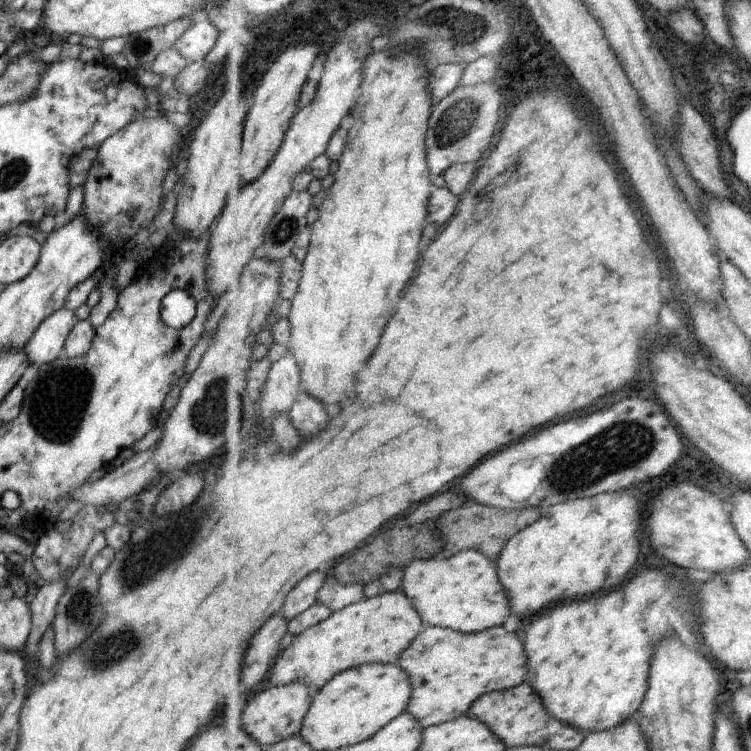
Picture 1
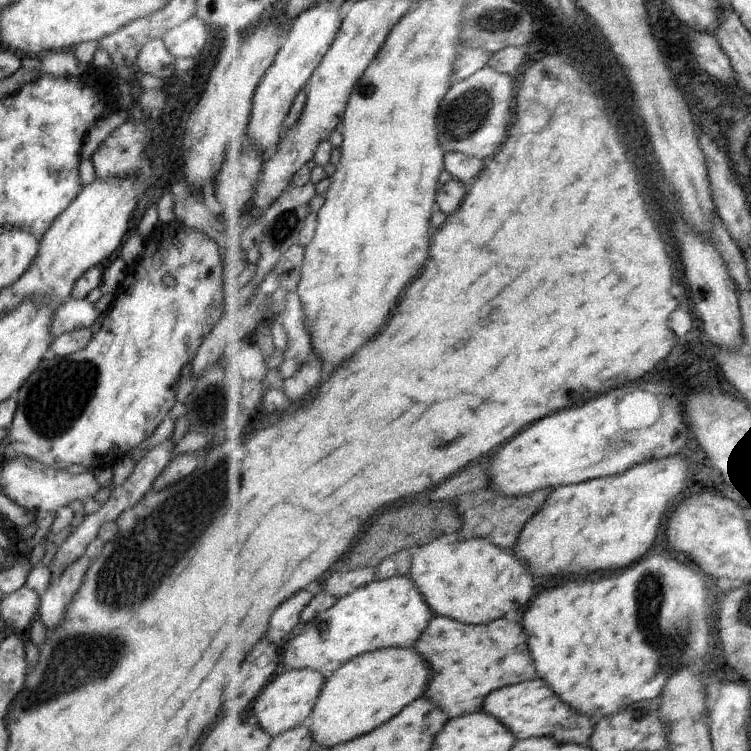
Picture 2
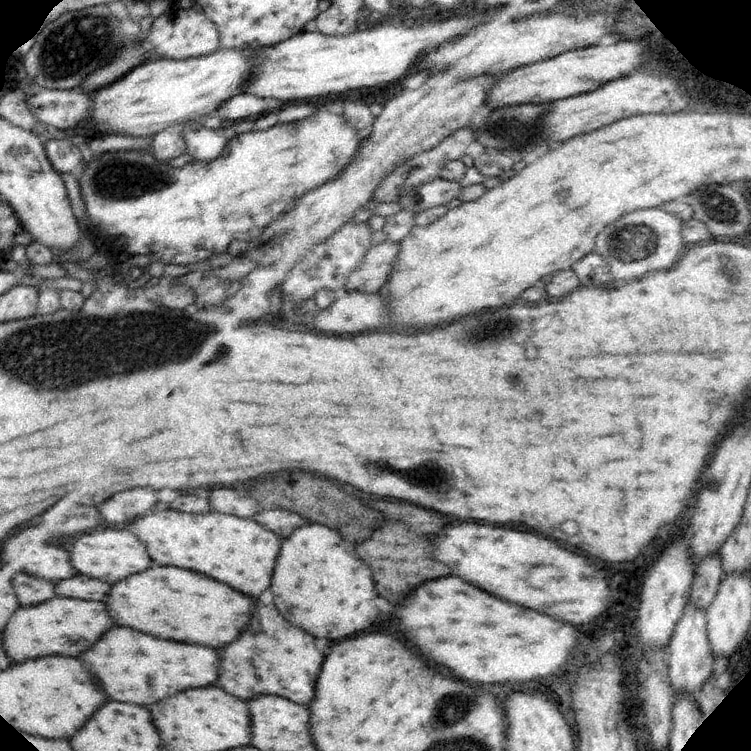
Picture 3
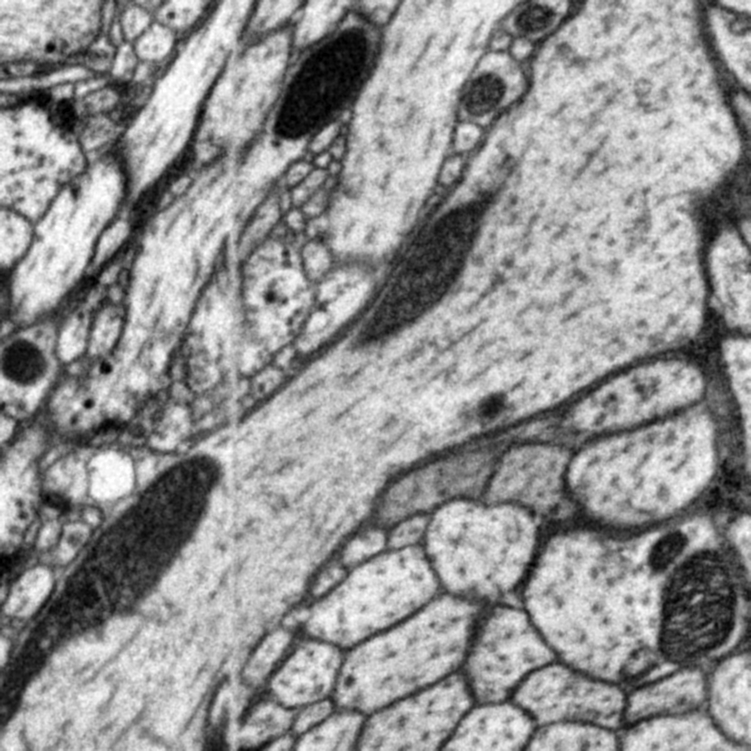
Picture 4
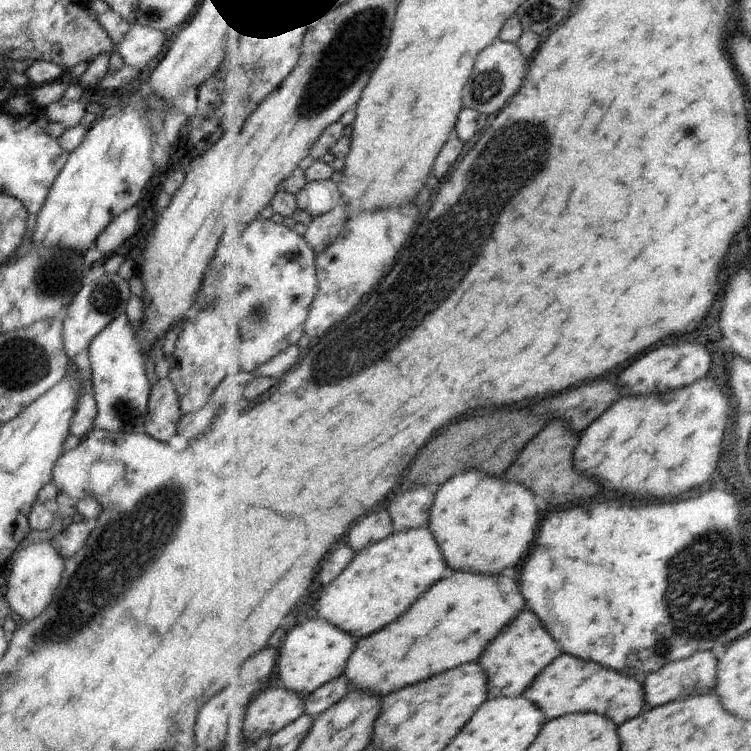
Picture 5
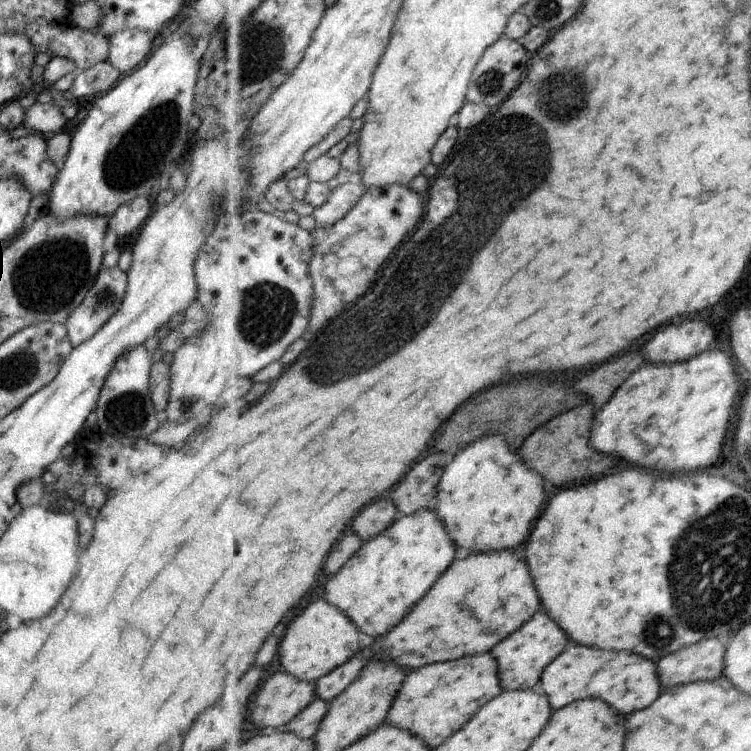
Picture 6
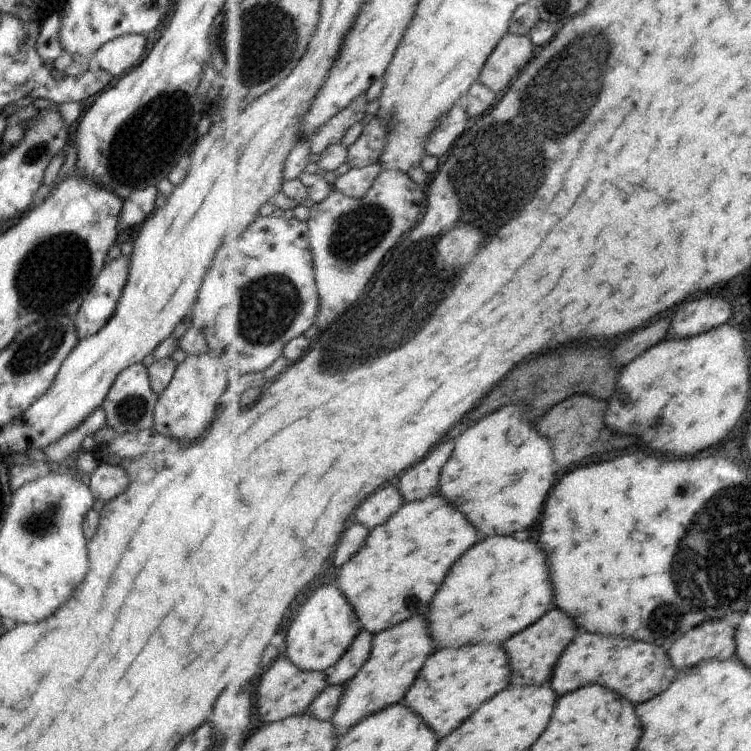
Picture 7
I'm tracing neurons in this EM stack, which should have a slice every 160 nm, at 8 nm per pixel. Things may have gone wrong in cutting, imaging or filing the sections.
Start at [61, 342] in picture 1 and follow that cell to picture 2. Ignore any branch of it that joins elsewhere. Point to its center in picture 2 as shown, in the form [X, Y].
[75, 314]

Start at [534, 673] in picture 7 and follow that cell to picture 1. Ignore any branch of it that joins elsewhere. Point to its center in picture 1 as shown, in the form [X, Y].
[451, 671]

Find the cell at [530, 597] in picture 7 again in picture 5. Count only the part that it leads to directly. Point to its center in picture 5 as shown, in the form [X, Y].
[452, 625]

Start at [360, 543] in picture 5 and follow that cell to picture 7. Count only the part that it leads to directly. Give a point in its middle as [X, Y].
[377, 511]

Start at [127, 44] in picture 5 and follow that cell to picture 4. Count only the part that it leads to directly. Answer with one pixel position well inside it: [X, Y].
[156, 44]

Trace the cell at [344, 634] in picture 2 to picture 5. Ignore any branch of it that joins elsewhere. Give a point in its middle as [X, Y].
[388, 579]

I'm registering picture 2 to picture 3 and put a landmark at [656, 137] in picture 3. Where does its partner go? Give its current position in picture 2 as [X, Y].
[425, 11]

